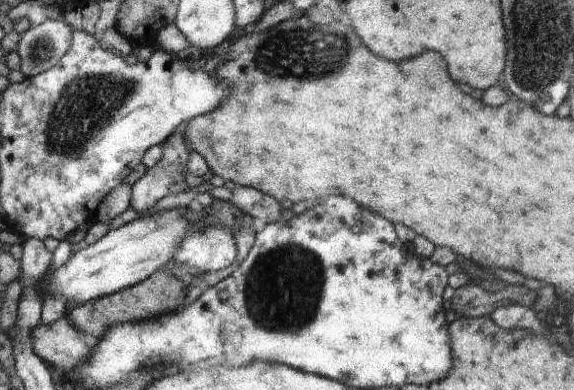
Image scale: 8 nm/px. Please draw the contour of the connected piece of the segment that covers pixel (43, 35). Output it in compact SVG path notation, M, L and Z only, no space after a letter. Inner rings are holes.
M60 16L30 27L19 40L20 72L25 77L36 77L58 65L71 49L72 32Z

